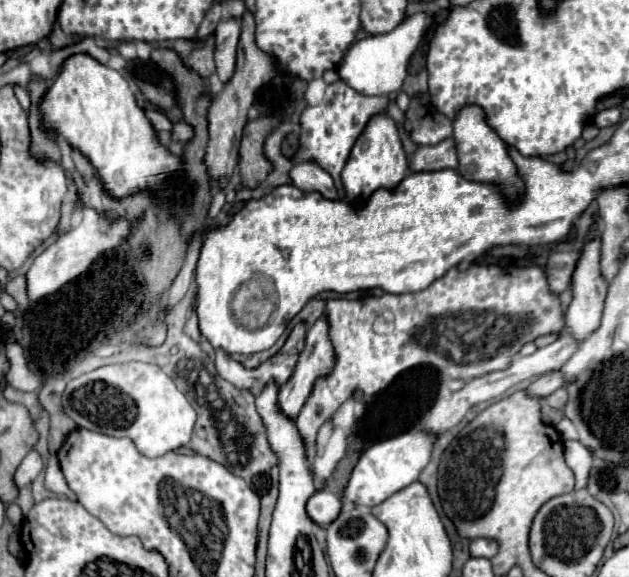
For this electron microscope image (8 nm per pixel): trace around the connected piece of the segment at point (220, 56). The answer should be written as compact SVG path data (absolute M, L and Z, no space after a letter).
M235 18L221 20L215 28L215 64L221 82L227 82L235 70L235 52L241 34L241 22Z

